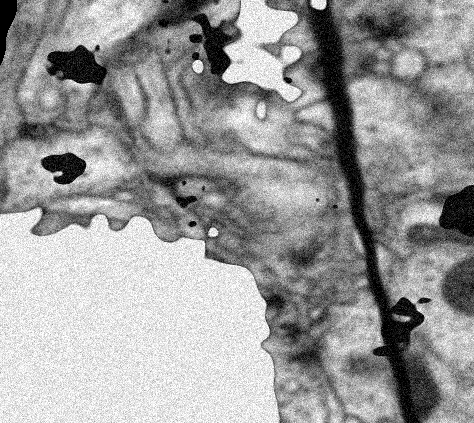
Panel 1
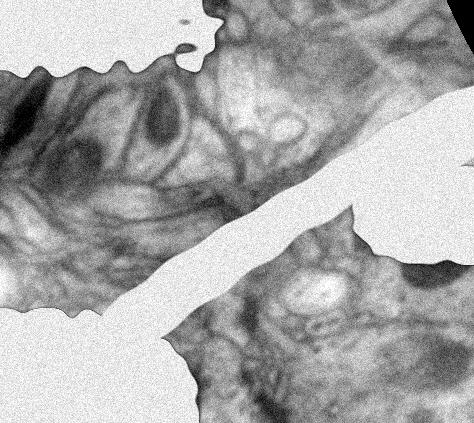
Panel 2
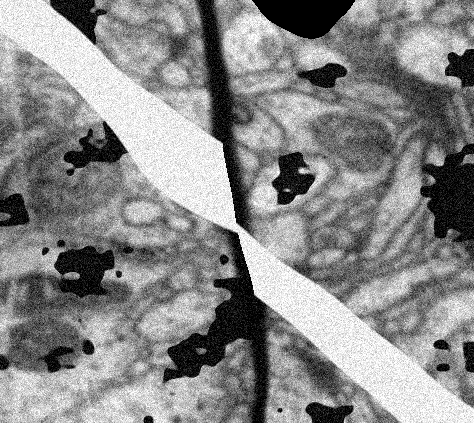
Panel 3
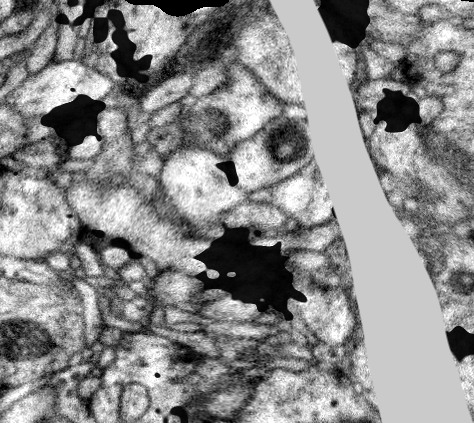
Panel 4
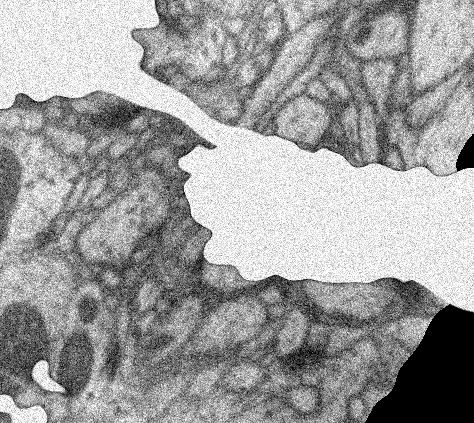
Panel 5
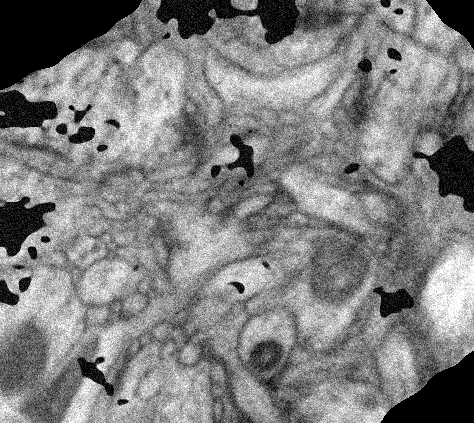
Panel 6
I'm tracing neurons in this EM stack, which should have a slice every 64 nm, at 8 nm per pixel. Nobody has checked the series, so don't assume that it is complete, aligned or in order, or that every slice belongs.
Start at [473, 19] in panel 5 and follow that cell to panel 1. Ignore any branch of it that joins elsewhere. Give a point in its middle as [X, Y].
[109, 18]

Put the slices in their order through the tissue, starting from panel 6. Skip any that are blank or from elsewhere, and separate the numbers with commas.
6, 3, 2, 1, 4, 5

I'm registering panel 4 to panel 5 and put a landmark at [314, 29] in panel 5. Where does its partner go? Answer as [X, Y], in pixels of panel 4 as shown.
[72, 196]

